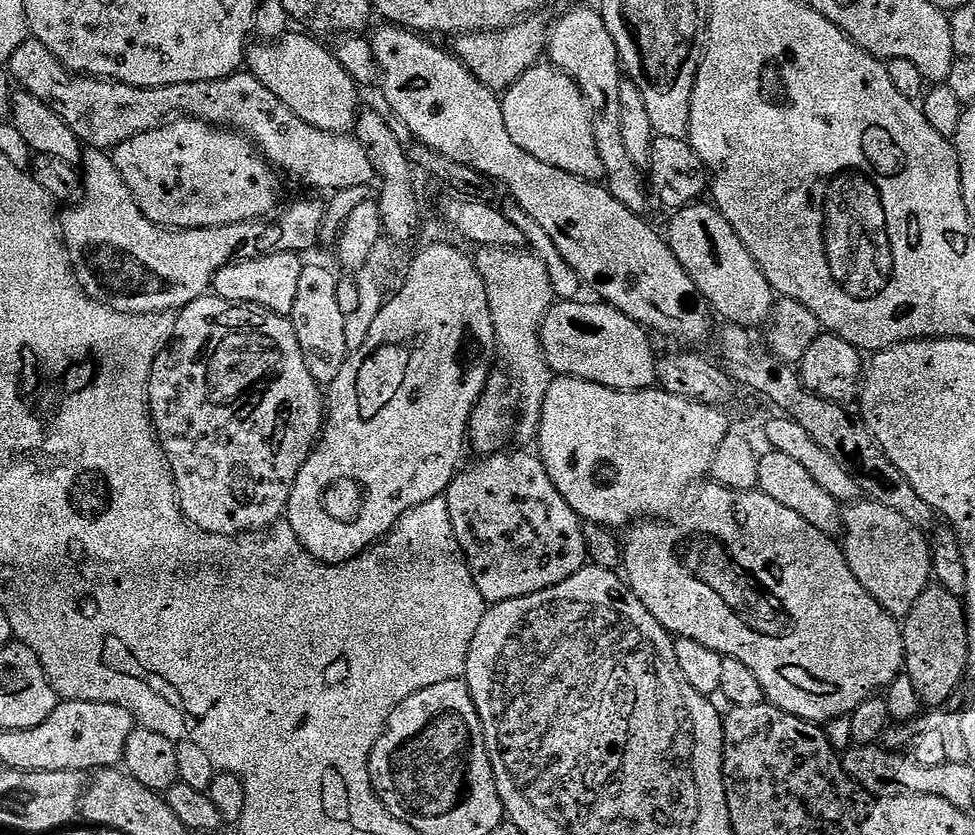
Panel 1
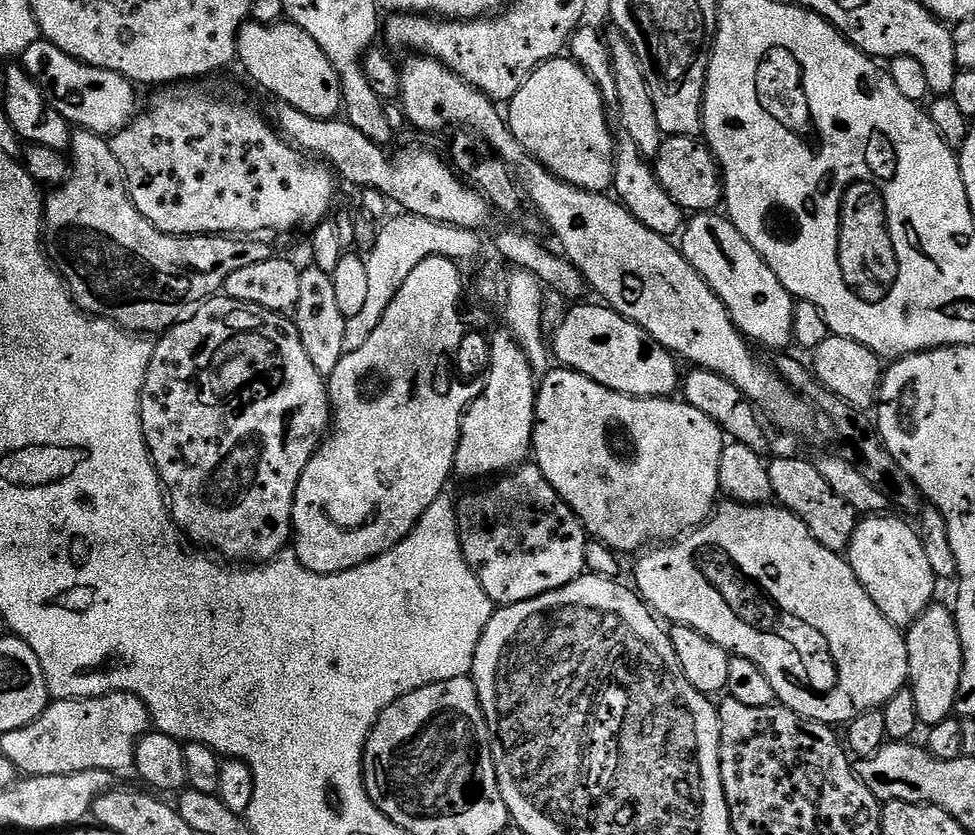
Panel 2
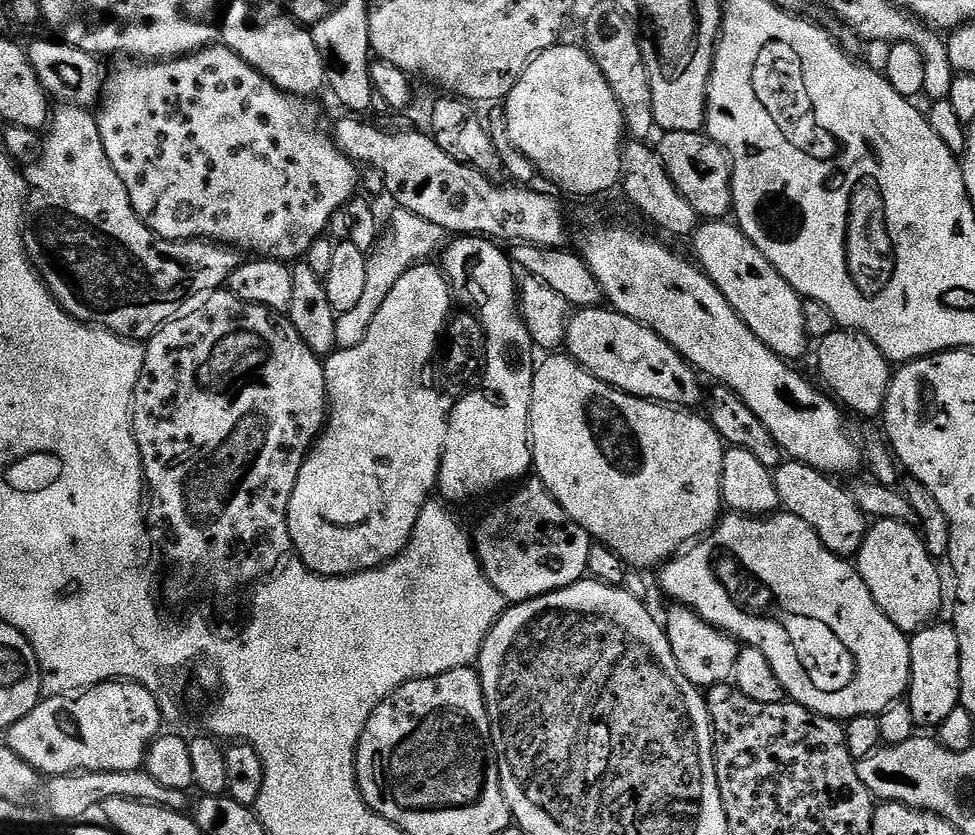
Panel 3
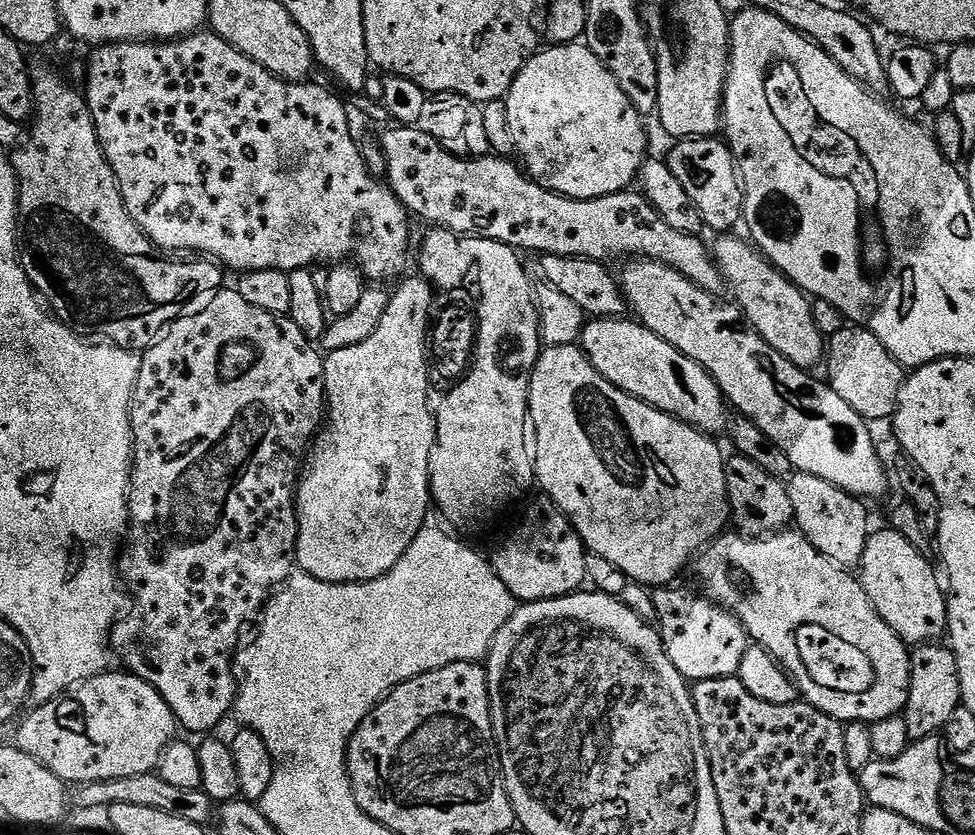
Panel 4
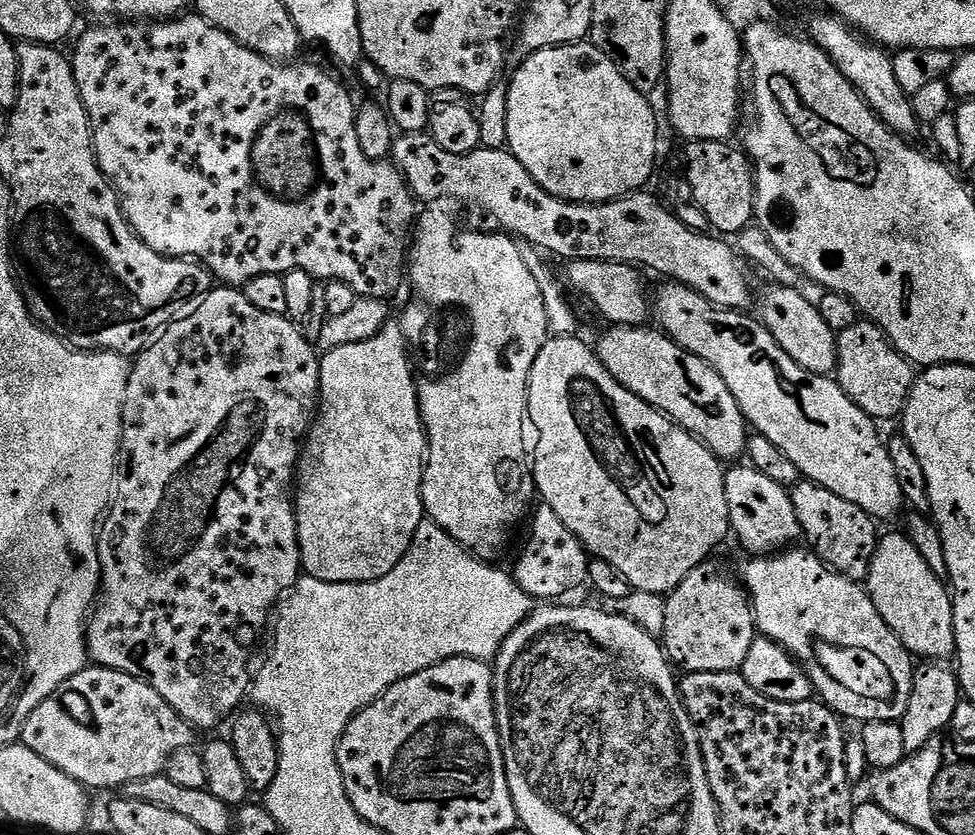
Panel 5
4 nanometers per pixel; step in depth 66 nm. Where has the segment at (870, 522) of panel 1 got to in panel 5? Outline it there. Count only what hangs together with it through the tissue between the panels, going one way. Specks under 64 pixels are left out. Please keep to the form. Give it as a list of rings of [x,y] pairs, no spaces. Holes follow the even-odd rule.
[[[903,531],[881,535],[877,539],[866,587],[886,626],[894,630],[904,649],[913,657],[948,658],[955,653],[954,610],[949,589],[945,581],[926,566],[922,554],[918,554],[914,542],[910,542]]]

